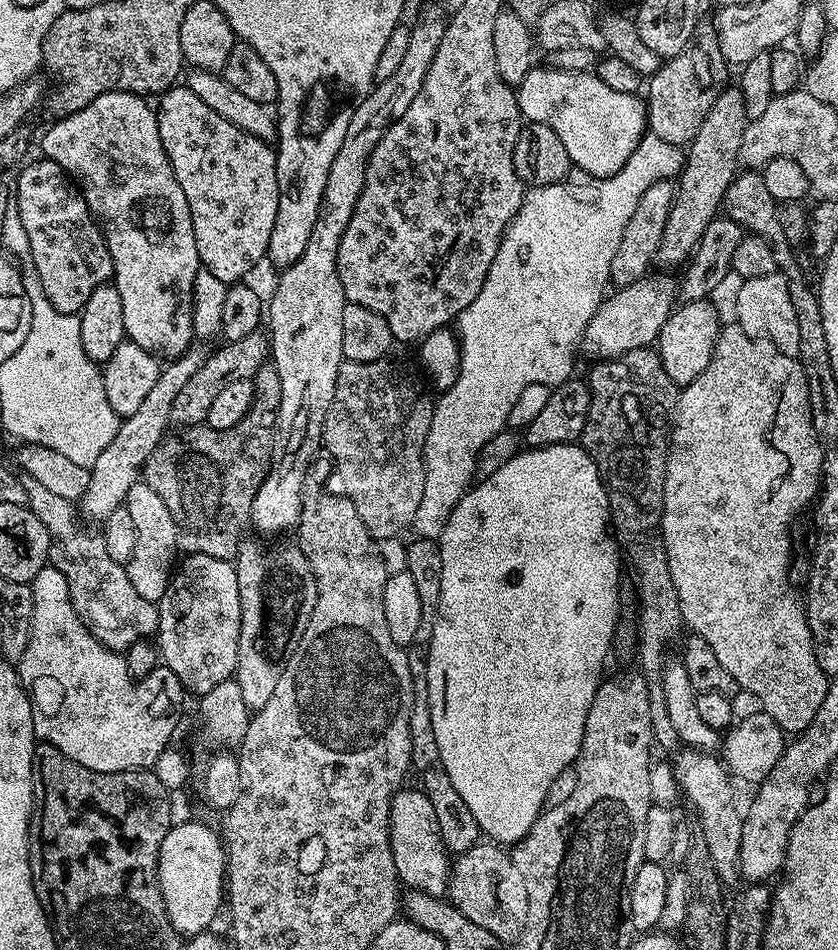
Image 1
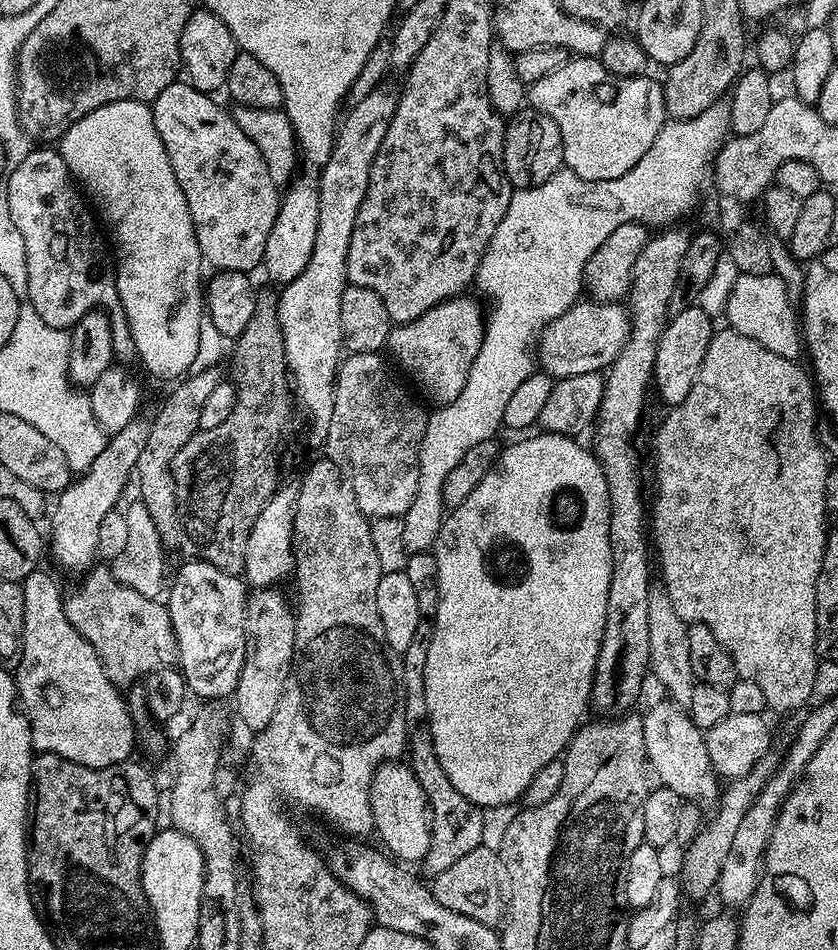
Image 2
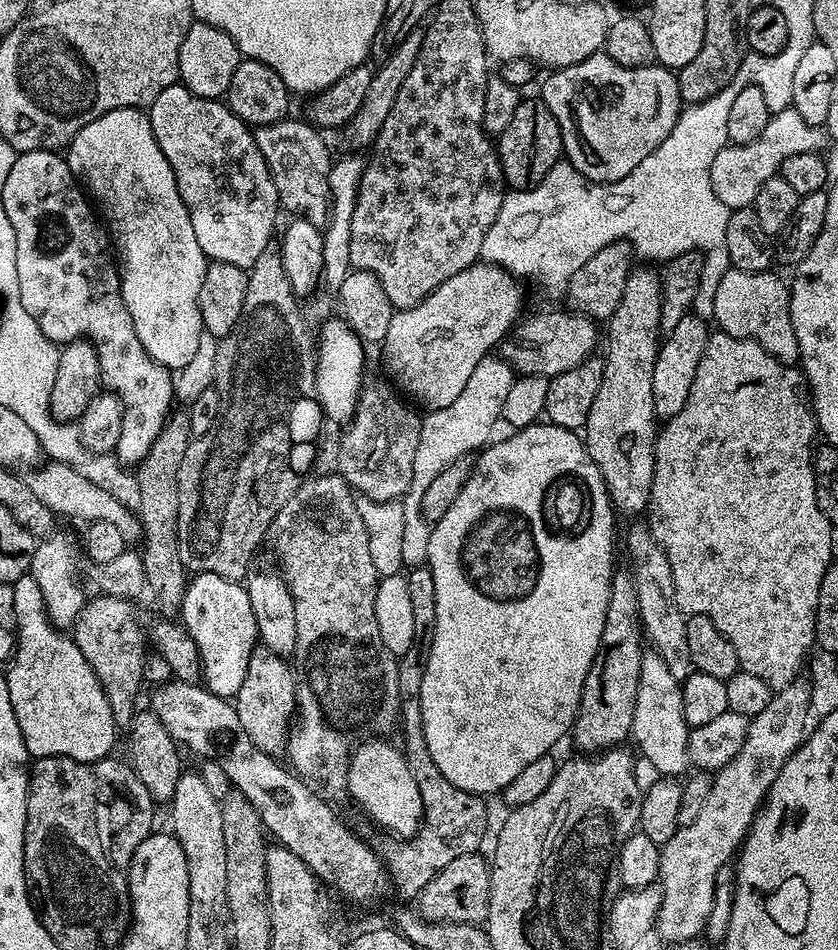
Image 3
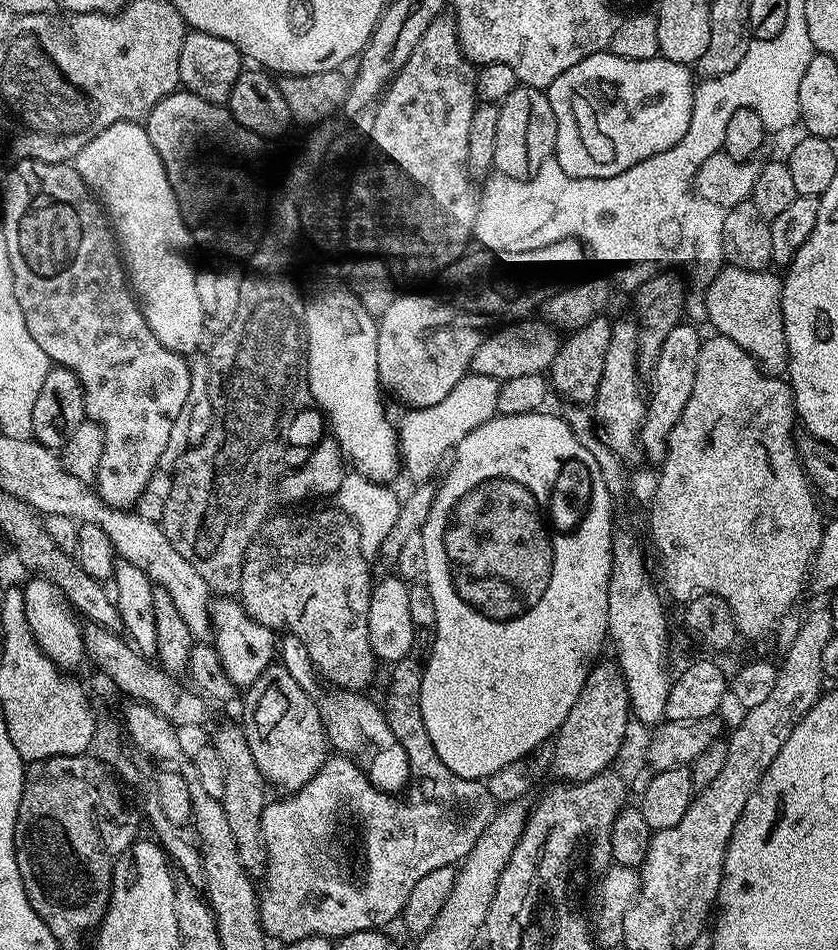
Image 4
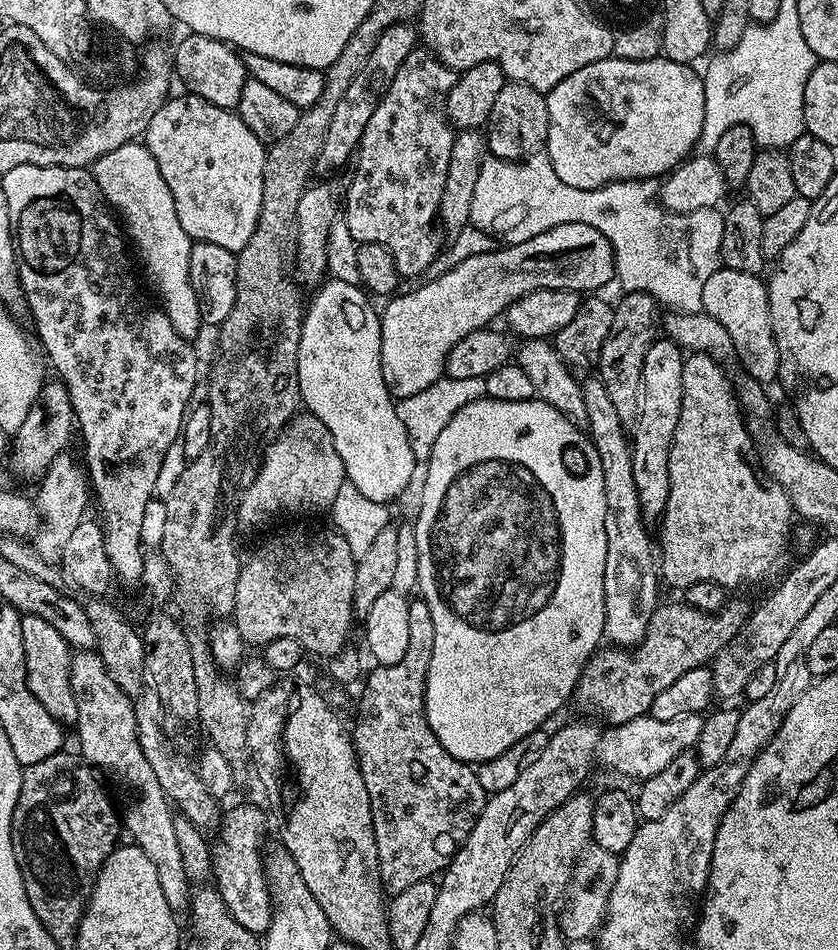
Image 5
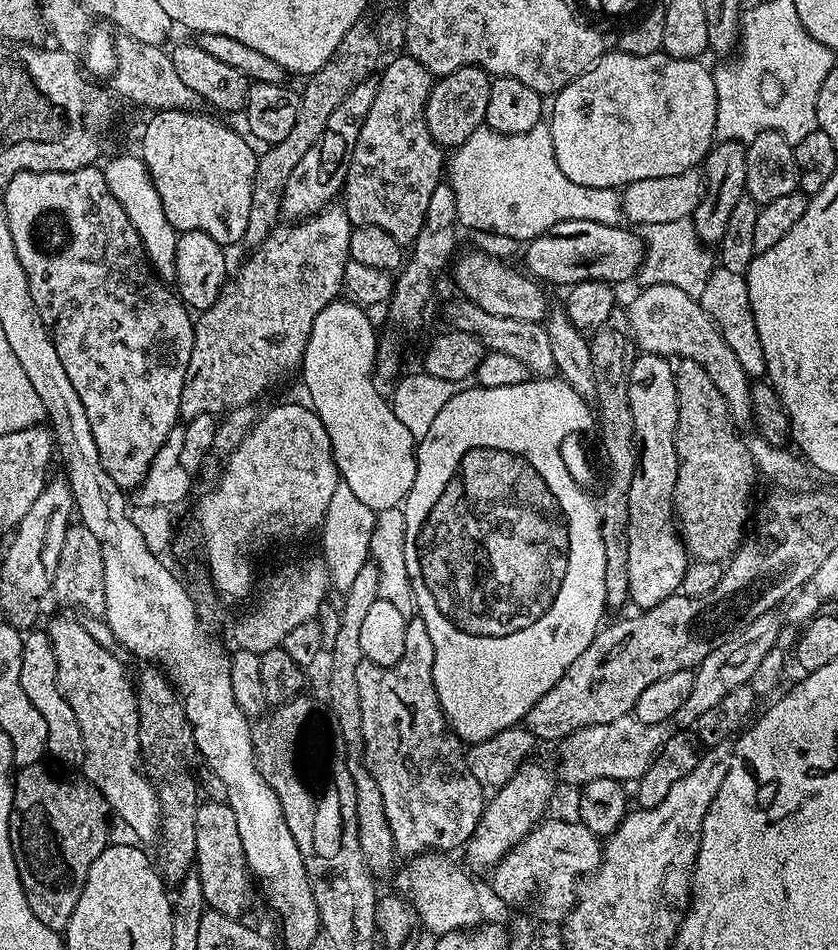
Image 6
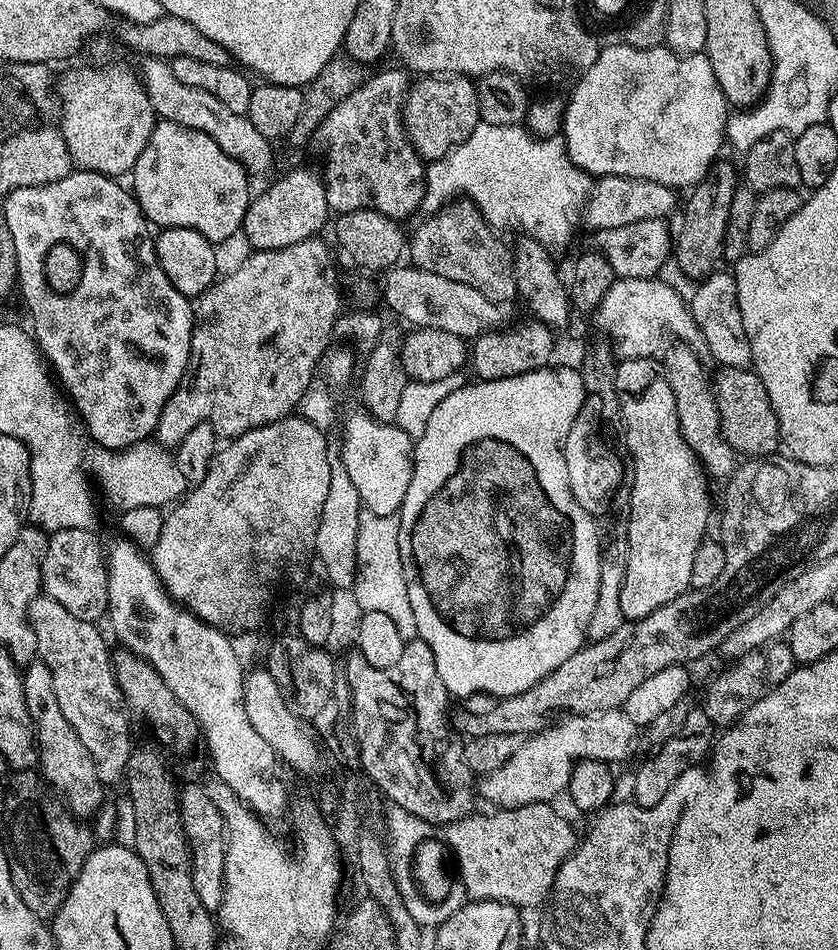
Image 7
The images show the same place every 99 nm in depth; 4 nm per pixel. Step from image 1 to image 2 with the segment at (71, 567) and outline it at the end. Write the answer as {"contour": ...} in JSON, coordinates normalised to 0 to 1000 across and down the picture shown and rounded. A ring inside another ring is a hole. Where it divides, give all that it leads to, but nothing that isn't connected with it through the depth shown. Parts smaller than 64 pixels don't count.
{"contour":[[[111,596],[99,603],[95,620],[78,631],[79,651],[112,682],[126,713],[148,726],[166,714],[187,703],[211,698],[210,668],[203,646],[190,631],[171,628],[165,622],[143,615],[134,606],[132,597]]]}

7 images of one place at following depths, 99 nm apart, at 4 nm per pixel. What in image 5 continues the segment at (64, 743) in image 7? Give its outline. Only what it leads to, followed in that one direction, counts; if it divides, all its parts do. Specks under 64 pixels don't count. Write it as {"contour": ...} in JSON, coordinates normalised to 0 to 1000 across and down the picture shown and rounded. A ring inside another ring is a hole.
{"contour":[[[26,647],[26,684],[31,688],[31,718],[37,731],[58,748],[60,753],[75,764],[89,763],[93,756],[93,739],[88,739],[88,726],[84,722],[84,701],[87,683],[55,655],[44,648]]]}

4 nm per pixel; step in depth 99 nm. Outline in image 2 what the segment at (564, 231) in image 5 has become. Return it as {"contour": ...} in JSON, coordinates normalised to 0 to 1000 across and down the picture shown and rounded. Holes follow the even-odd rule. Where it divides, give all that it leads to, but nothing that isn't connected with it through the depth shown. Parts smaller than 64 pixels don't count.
{"contour":[[[550,309],[547,312],[541,312],[537,316],[530,316],[523,322],[518,322],[513,326],[508,326],[508,331],[504,331],[494,339],[488,341],[479,341],[476,343],[469,344],[463,351],[463,361],[461,363],[462,369],[468,369],[468,375],[474,379],[475,382],[482,386],[482,392],[517,421],[517,426],[524,427],[527,425],[536,425],[542,423],[542,419],[547,419],[547,415],[551,415],[551,406],[556,406],[556,398],[561,394],[561,385],[566,385],[566,377],[570,377],[570,368],[575,366],[575,356],[578,355],[578,342],[580,340],[580,328],[575,323],[572,324],[566,317],[558,313],[558,309]]]}

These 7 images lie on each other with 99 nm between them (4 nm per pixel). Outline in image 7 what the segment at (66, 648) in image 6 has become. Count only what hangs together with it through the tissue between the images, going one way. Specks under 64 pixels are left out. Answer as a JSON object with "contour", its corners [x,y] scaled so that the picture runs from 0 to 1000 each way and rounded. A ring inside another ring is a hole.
{"contour":[[[51,625],[43,627],[36,634],[33,654],[41,663],[43,673],[43,688],[47,695],[55,701],[60,701],[60,709],[64,709],[64,731],[69,731],[69,743],[84,764],[88,764],[88,773],[98,777],[98,785],[107,789],[112,798],[112,806],[117,811],[117,819],[121,825],[132,827],[149,820],[153,799],[160,786],[160,780],[153,776],[154,751],[150,748],[148,733],[143,729],[143,723],[138,717],[136,691],[129,687],[129,678],[124,669],[118,665],[116,658],[107,653],[88,651],[84,642],[69,638],[64,629]]]}

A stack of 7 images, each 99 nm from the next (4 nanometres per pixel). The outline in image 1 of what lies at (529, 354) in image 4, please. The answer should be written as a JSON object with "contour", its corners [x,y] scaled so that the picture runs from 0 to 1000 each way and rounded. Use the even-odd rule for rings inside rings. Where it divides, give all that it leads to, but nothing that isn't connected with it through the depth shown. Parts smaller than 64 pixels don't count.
{"contour":[[[770,293],[734,304],[735,308],[712,323],[706,337],[700,338],[695,353],[695,366],[706,377],[734,377],[763,366],[784,361],[790,343],[804,323],[804,303],[792,295]]]}

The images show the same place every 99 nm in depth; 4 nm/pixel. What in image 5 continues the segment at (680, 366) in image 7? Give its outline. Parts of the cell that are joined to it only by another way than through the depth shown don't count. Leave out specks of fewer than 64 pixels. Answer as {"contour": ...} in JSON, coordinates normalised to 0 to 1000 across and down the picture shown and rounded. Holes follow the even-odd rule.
{"contour":[[[828,371],[816,376],[814,385],[814,432],[809,436],[809,448],[804,448],[804,465],[800,469],[800,520],[795,524],[792,541],[786,548],[788,564],[785,560],[785,581],[790,588],[785,594],[785,602],[802,619],[815,621],[828,617],[828,613],[857,613],[865,621],[874,621],[882,615],[902,615],[906,611],[912,611],[926,598],[926,593],[936,585],[936,580],[940,577],[940,567],[945,564],[945,547],[947,540],[945,529],[928,512],[928,507],[918,501],[912,489],[907,487],[907,478],[902,475],[902,466],[897,464],[896,457],[893,456],[890,439],[883,432],[883,421],[878,417],[875,397],[864,393],[865,384],[854,379],[844,371]]]}

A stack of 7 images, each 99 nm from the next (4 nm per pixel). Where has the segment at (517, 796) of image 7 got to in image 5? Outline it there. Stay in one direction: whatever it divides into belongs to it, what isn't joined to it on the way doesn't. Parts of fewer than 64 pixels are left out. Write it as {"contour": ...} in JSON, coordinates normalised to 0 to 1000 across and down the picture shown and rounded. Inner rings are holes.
{"contour":[[[834,749],[798,758],[786,758],[774,752],[757,756],[746,762],[736,762],[727,765],[717,774],[715,803],[732,808],[740,817],[751,817],[752,820],[759,821],[758,823],[767,823],[771,819],[795,811],[795,806],[800,806],[800,802],[804,802],[811,792],[829,788],[839,763],[840,754]]]}

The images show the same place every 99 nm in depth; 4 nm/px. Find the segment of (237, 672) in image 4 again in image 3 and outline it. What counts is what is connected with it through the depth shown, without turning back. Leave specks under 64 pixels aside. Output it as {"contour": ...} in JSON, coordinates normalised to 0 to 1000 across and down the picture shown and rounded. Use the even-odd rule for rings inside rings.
{"contour":[[[235,602],[226,609],[224,618],[220,621],[212,648],[239,689],[242,723],[258,733],[280,734],[282,727],[289,722],[289,714],[294,714],[301,684],[308,678],[303,638],[298,638],[295,618],[285,611]]]}

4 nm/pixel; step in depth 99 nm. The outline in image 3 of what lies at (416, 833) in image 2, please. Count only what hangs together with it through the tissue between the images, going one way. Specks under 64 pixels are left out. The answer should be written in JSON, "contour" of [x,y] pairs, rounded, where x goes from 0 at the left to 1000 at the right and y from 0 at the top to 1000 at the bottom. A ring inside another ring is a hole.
{"contour":[[[440,777],[425,784],[416,801],[413,820],[415,834],[434,849],[446,866],[455,867],[473,882],[490,882],[506,866],[506,845],[492,805],[476,786],[462,783],[458,777]]]}

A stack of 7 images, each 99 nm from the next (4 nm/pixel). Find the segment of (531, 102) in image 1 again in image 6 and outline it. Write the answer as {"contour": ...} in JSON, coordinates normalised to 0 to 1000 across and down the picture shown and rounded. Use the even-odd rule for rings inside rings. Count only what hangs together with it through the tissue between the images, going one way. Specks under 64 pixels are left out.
{"contour":[[[739,53],[722,54],[706,73],[697,76],[690,82],[685,82],[671,96],[662,98],[660,109],[656,109],[656,122],[659,118],[659,153],[661,154],[661,166],[666,171],[666,179],[680,187],[680,192],[690,192],[690,196],[704,196],[705,198],[734,198],[743,199],[747,194],[755,194],[766,187],[800,187],[800,183],[814,183],[827,180],[832,175],[839,174],[840,166],[850,157],[854,141],[854,96],[852,95],[851,73],[844,72],[835,63],[810,63],[803,59],[792,58],[791,54],[770,59],[747,57]]]}

